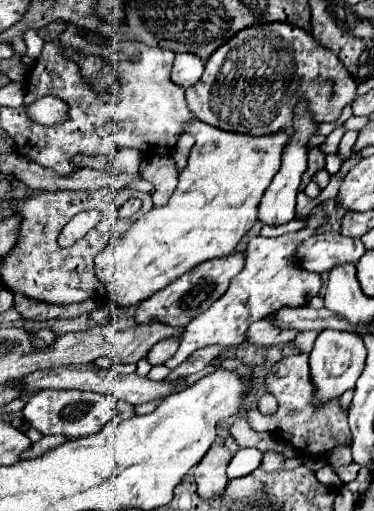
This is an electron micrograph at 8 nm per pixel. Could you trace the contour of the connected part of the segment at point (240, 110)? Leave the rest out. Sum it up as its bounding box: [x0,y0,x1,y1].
[186,22,356,136]

